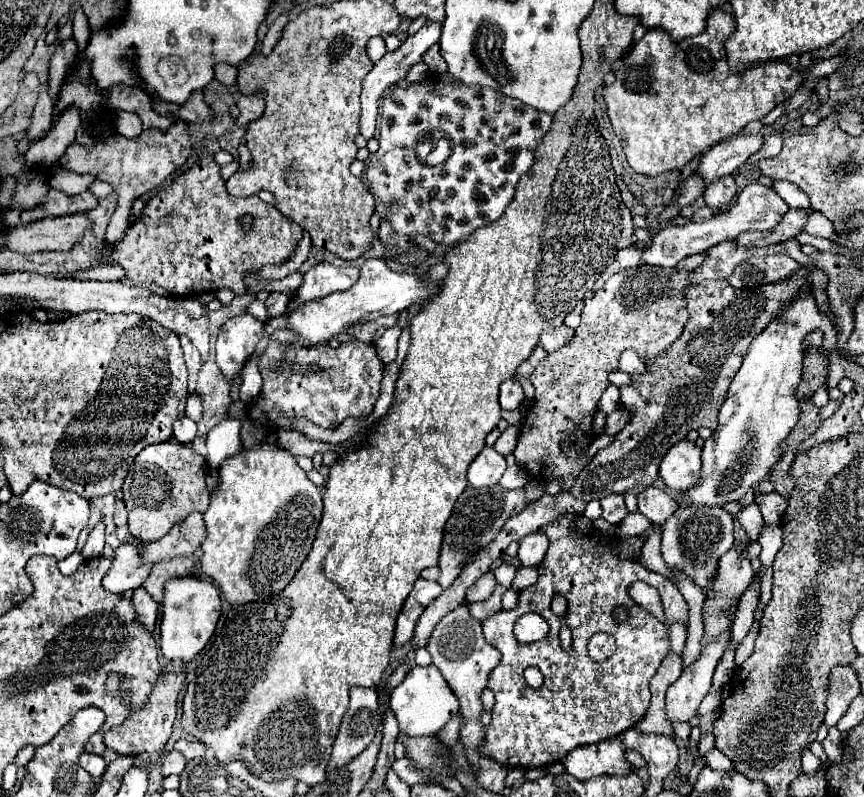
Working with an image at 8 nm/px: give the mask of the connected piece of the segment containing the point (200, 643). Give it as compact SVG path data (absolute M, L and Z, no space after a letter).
M184 576L184 578L170 578L164 584L164 600L162 600L162 622L160 622L160 650L168 660L180 658L190 662L210 640L214 634L216 622L220 618L220 590L214 582Z

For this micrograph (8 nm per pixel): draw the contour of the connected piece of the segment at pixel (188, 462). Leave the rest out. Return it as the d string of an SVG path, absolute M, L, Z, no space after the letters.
M168 440L144 448L128 470L122 486L124 504L128 510L130 534L152 542L162 538L172 526L182 522L192 512L204 512L210 502L206 490L206 460L188 444Z

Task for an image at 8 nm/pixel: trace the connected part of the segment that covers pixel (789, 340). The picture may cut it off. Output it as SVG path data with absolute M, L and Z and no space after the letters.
M802 294L798 300L794 300L794 304L790 304L790 308L784 310L782 318L776 322L770 322L766 326L766 330L750 344L748 354L744 356L742 368L736 372L730 390L728 390L728 398L724 400L722 408L720 408L720 416L718 416L718 428L714 430L714 434L706 440L704 448L702 448L702 470L700 470L700 482L696 482L696 486L692 486L692 490L682 492L682 498L678 500L680 508L688 508L688 506L706 506L706 496L722 496L722 506L726 502L734 502L740 500L754 484L758 484L766 472L770 470L770 466L778 460L776 448L782 440L786 440L786 436L790 434L790 430L796 426L798 422L798 414L800 414L800 402L796 402L796 386L800 384L800 366L802 366L802 340L812 332L812 330L820 329L824 333L824 339L821 348L824 350L824 356L829 358L830 350L837 343L837 331L834 326L830 325L829 319L822 319L822 314L816 308L816 300L812 298L812 294Z

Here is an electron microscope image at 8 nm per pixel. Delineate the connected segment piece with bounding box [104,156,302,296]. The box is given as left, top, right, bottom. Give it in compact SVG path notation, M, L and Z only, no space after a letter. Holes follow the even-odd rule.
M206 156L194 168L180 174L170 188L158 192L144 206L140 220L126 230L122 242L112 250L104 250L104 258L110 264L120 264L126 270L124 280L132 280L134 284L158 284L174 296L196 296L200 292L214 292L218 288L230 288L236 296L242 296L246 292L246 274L260 270L266 264L286 262L300 238L302 228L292 222L292 218L280 214L280 210L274 206L262 202L258 196L230 196L224 180L220 178L218 164L212 156ZM246 212L254 214L254 226L250 230L242 230L236 222L238 216Z

